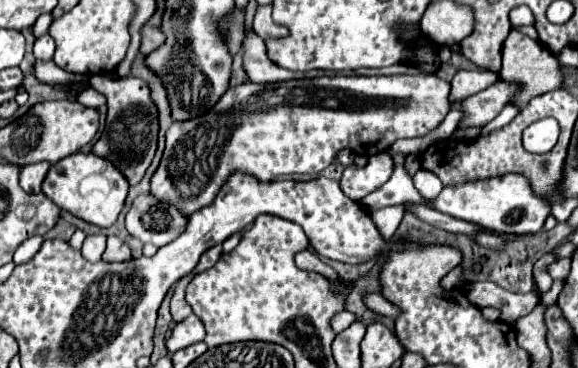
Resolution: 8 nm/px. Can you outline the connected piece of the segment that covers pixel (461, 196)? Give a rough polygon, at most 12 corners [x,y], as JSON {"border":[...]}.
{"border":[[522,175],[444,187],[440,213],[494,233],[538,233],[550,203]]}

